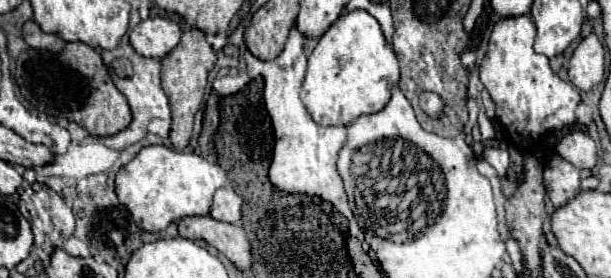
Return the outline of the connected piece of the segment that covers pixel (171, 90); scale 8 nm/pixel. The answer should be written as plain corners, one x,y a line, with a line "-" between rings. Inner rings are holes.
197,28
183,32
179,46
175,46
175,50
171,50
171,54
167,54
161,60
161,84
163,84
163,90
169,98
171,118
173,118
169,140
171,140
175,150
183,150
189,144
189,138
193,132
193,116
203,102
207,74
215,66
215,60
217,60
217,54
207,44
205,34

